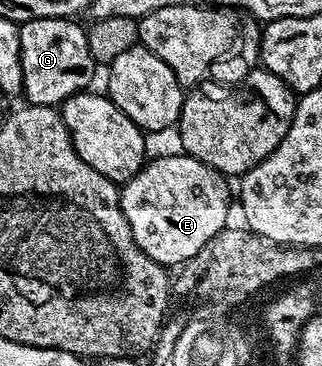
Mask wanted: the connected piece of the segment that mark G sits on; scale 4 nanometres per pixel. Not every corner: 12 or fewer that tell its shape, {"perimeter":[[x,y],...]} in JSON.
{"perimeter":[[76,18],[20,24],[23,95],[57,107],[99,71]]}

